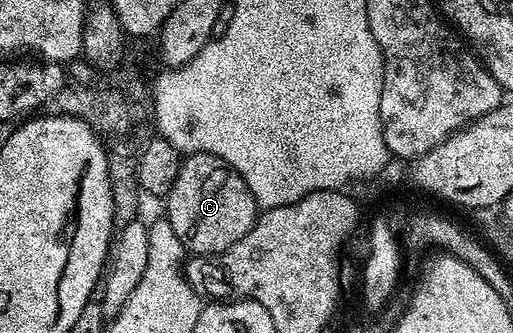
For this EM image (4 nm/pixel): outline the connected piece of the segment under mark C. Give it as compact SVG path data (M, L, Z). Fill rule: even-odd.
M190 154L180 163L178 175L175 176L169 193L164 195L163 202L165 202L164 221L171 224L171 232L179 236L186 251L193 256L221 255L227 248L231 248L231 244L235 244L235 240L243 240L243 236L251 232L259 213L255 196L251 196L241 174L232 170L223 160L219 160L219 156L210 154Z

